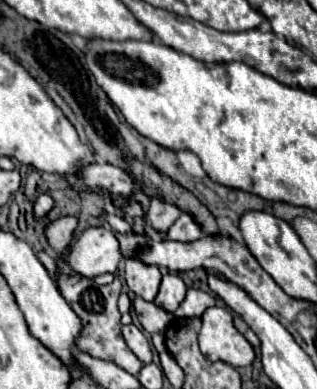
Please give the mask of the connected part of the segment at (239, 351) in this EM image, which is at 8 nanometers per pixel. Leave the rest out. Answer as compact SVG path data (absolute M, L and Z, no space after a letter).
M222 306L208 308L202 314L198 342L208 362L220 360L234 368L246 368L256 360L252 344L234 328L232 314Z

